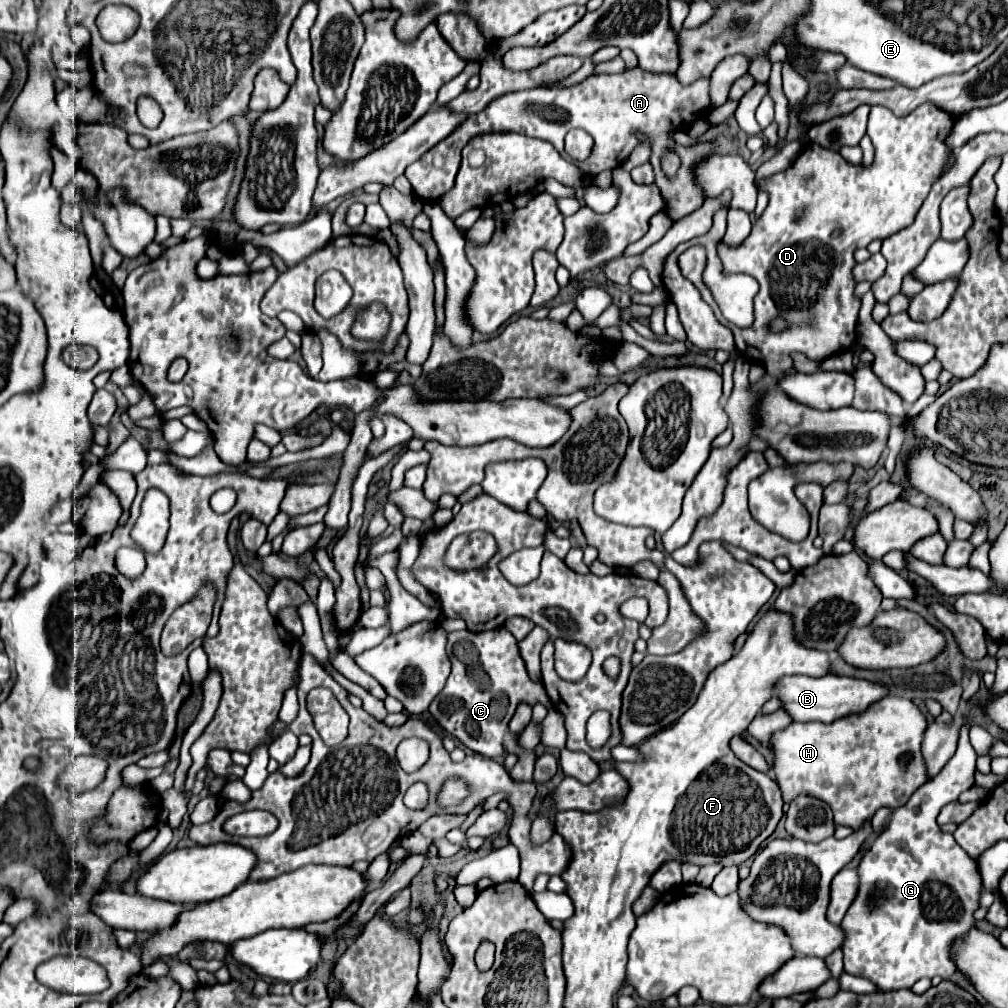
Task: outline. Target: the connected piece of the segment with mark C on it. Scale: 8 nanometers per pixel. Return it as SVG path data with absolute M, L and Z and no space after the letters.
M506 628L478 634L468 630L450 632L446 650L452 662L452 674L444 690L430 704L430 714L472 752L486 758L500 758L504 754L502 742L508 732L508 722L516 706L526 702L528 706L544 704L550 708L552 702L546 698L544 686L526 674L526 666L518 654L518 640Z

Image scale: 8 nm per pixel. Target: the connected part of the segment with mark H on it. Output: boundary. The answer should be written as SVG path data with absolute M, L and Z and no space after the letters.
M888 696L870 706L864 714L852 714L840 718L832 724L822 722L794 722L786 730L774 734L774 772L778 778L778 786L786 802L796 798L798 794L810 794L830 804L834 812L834 822L860 830L880 808L898 808L908 802L908 798L924 786L928 778L926 762L922 758L922 738L926 732L928 720L922 710L906 700Z

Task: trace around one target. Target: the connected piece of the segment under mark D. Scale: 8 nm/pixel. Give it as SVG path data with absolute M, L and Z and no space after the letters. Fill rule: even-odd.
M922 104L902 118L896 118L884 106L874 106L866 130L876 148L872 166L848 164L840 154L806 142L802 154L788 170L756 182L768 194L766 212L754 222L750 238L742 246L718 246L726 272L748 274L760 282L760 292L754 298L754 324L750 328L738 328L728 322L702 280L702 268L688 266L686 270L688 280L698 286L716 318L734 332L740 356L750 362L760 362L772 378L780 380L788 372L794 372L792 352L822 362L856 344L862 302L854 296L858 284L852 274L856 264L854 252L914 222L930 186L950 156L946 138L952 126L954 116L930 104ZM798 210L804 210L804 214L800 222L794 222ZM834 228L842 228L840 238L830 236ZM776 318L784 318L788 330L772 332L770 322Z

